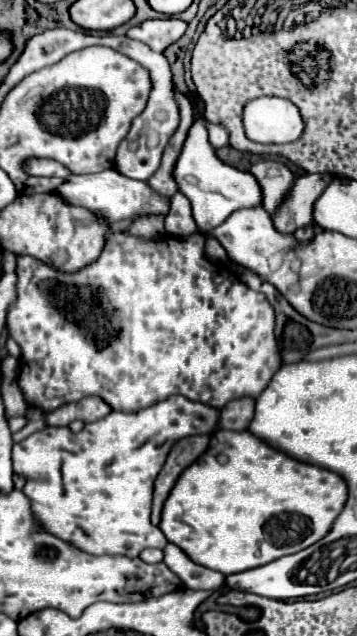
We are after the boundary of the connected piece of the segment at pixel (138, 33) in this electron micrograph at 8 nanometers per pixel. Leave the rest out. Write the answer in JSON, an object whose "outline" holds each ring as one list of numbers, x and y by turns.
{"outline":[[155,19,155,21,145,21,143,25,131,27,129,37,149,45,153,51,165,51,165,47,169,47,171,43,183,37,185,29,187,29,187,23,181,19]]}

